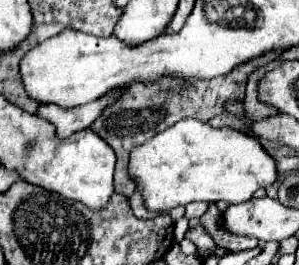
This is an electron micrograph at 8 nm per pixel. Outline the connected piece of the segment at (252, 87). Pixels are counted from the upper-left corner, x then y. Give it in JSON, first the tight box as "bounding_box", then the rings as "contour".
{"bounding_box":[244,79,278,119],"contour":[[[248,79],[244,107],[246,107],[246,115],[252,117],[252,119],[264,119],[264,117],[270,117],[270,115],[276,115],[276,113],[278,113],[272,105],[260,103],[260,101],[256,99],[256,81],[254,81],[254,79]]]}

